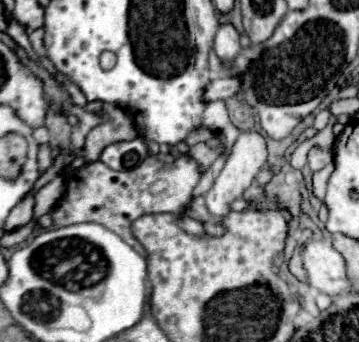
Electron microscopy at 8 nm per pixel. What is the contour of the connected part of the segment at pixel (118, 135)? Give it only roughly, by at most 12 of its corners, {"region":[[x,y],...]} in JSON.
{"region":[[108,106],[108,120],[86,136],[84,156],[94,162],[114,142],[138,136],[120,106]]}

